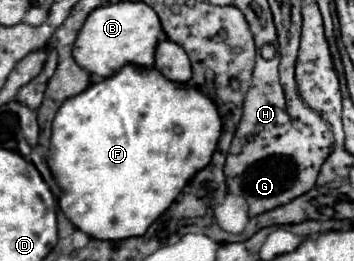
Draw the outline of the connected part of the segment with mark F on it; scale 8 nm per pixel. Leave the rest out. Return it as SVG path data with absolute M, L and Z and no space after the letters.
M128 64L126 68L116 72L114 76L110 76L110 78L98 82L98 84L90 84L78 96L72 96L70 100L66 100L62 104L62 108L58 108L56 118L52 122L48 164L54 178L56 178L56 182L58 182L58 186L60 186L60 190L62 190L60 208L62 208L64 216L78 230L82 230L82 232L86 232L86 234L90 234L92 238L98 238L98 240L124 240L124 238L132 238L132 236L142 236L148 230L148 226L176 200L176 196L182 192L186 182L198 170L202 170L204 166L210 164L210 158L216 150L220 132L222 132L222 122L220 122L220 116L218 116L218 110L216 110L214 102L190 84L176 84L172 80L166 80L156 68L142 68L142 66Z

